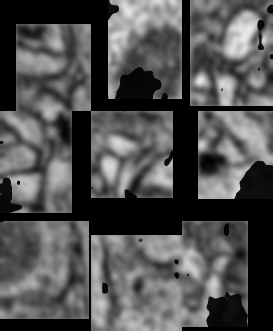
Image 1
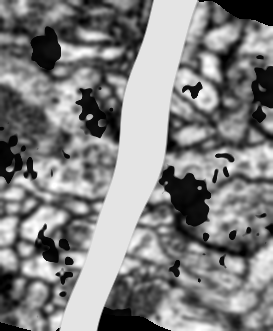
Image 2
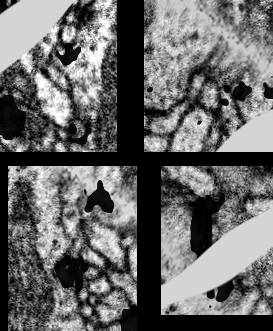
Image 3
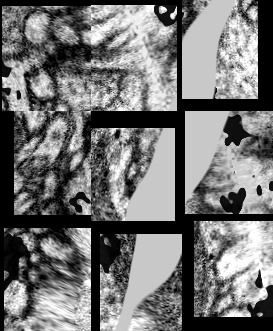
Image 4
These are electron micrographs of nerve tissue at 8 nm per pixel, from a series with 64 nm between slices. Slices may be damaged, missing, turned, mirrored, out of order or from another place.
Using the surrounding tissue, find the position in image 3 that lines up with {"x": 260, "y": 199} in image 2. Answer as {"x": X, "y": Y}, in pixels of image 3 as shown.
{"x": 263, "y": 29}

